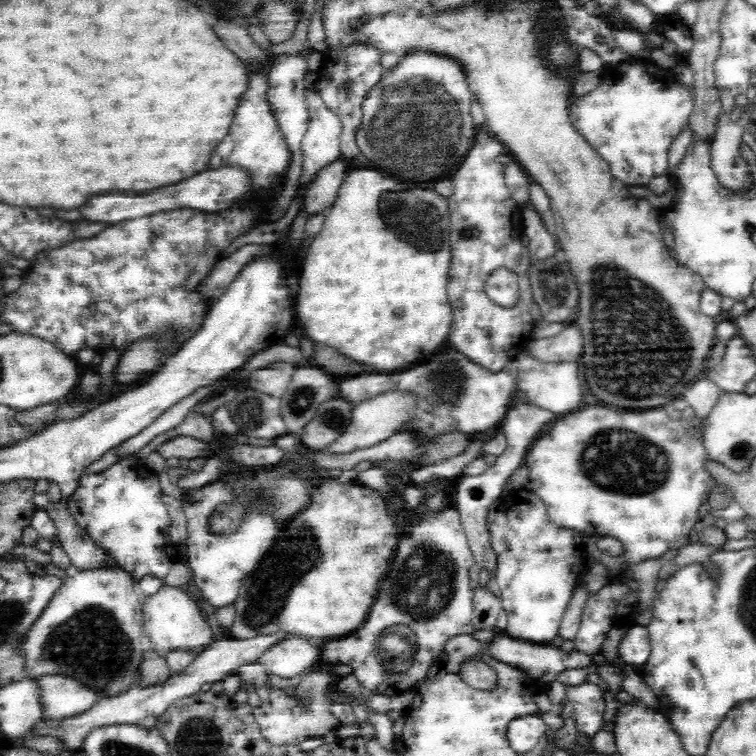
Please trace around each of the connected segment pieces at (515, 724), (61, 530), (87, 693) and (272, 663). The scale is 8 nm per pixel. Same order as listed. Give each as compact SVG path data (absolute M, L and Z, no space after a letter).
M529 714L510 721L507 728L508 741L512 750L518 754L526 754L534 749L540 738L544 736L547 726L539 714Z
M62 504L50 506L44 510L50 515L58 530L57 541L63 546L70 558L72 570L100 567L101 563L114 567L117 562L105 553L104 549L96 546L96 543L88 537Z
M51 674L39 679L42 721L61 721L62 719L82 714L99 698L96 687L89 687L71 675Z
M292 636L280 640L278 644L266 648L259 663L267 674L280 678L292 678L301 675L304 670L319 658L320 648L306 642L306 637Z

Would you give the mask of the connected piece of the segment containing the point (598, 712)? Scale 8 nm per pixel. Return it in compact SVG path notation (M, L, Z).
M580 683L566 686L564 706L557 712L563 719L574 717L575 731L591 737L604 728L604 706L603 694L596 684Z

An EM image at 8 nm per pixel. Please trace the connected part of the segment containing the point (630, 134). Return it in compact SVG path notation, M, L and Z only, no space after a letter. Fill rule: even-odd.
M650 60L650 64L632 64L630 62L618 64L614 67L605 67L602 70L602 80L600 84L594 90L591 90L585 95L581 95L580 97L576 98L573 101L572 106L569 106L568 110L571 124L575 126L575 129L579 131L586 141L588 141L588 144L592 146L592 148L609 165L612 176L625 183L626 186L644 186L646 188L648 182L650 182L653 178L669 174L668 165L666 164L668 158L668 148L670 148L670 144L674 142L676 136L682 132L684 126L689 124L690 114L694 112L694 99L695 90L693 89L692 84L680 84L669 69L659 67Z

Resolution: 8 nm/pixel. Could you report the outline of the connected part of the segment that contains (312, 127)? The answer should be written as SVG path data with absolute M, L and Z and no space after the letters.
M308 89L305 95L309 122L301 142L303 161L299 180L303 187L321 167L341 158L339 136L342 130L339 117L328 110L316 91Z

